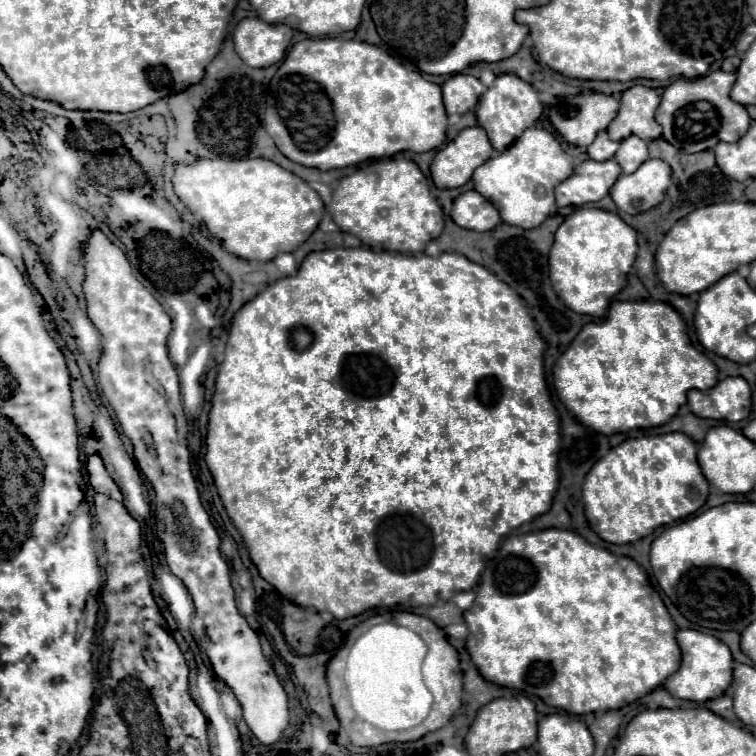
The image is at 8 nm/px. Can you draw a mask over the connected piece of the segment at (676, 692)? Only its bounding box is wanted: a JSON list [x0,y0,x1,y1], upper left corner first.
[665,630,733,702]

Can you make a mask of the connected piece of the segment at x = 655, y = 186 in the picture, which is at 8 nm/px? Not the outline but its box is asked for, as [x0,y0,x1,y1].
[611,158,671,214]

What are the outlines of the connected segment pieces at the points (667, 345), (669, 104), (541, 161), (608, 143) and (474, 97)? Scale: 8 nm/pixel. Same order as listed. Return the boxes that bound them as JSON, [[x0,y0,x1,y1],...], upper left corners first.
[[553,300,717,434],[655,70,751,152],[473,126,573,228],[587,130,619,160],[441,74,485,114]]

